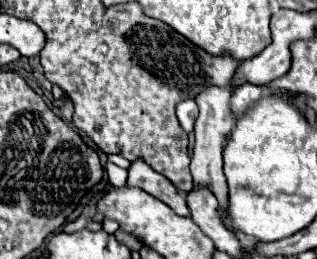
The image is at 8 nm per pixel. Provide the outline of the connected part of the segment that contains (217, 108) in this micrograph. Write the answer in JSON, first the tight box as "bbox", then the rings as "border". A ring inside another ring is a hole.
{"bbox":[191,88,235,206],"border":[[[207,88],[203,90],[195,100],[199,106],[199,118],[195,120],[195,146],[193,146],[193,154],[191,154],[191,174],[193,180],[201,184],[209,184],[211,190],[215,192],[217,200],[221,202],[221,206],[227,200],[227,184],[225,184],[225,176],[223,176],[223,160],[221,160],[221,152],[223,152],[223,144],[227,140],[227,134],[231,132],[233,124],[235,124],[235,116],[231,116],[229,112],[229,96],[231,90],[227,88]]]}

